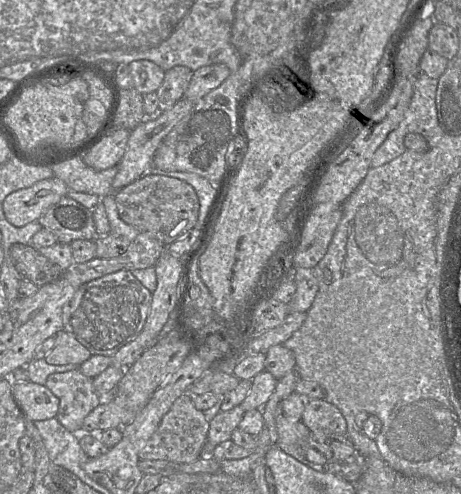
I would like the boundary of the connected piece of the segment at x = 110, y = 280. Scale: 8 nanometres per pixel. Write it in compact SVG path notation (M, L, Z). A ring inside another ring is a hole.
M120 270L81 285L65 305L63 330L72 334L92 355L112 357L142 332L152 293L129 270Z

